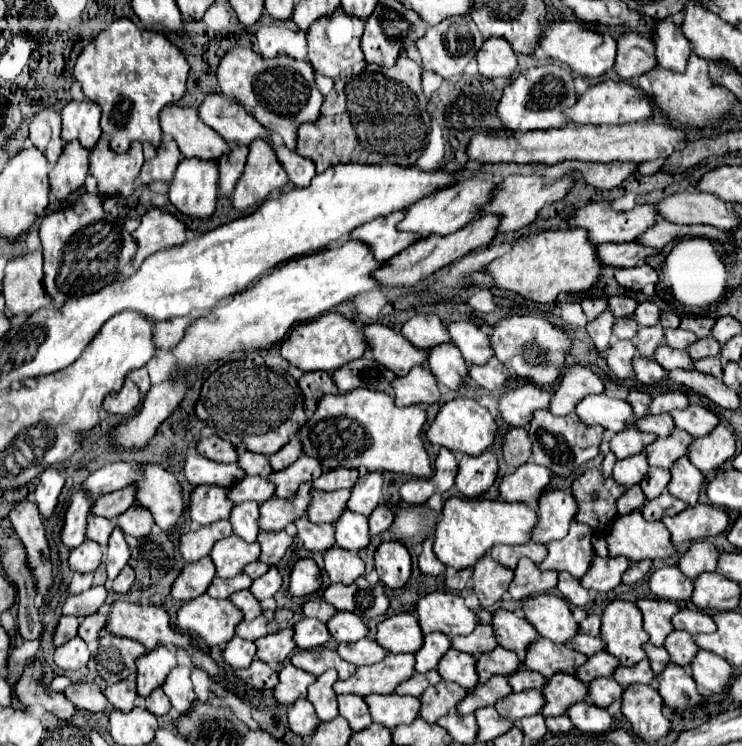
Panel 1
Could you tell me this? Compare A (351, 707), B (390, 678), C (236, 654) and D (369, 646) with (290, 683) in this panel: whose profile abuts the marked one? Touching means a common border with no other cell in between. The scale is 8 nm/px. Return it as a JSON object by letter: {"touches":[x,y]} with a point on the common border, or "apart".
{"A":"apart","B":"apart","C":"apart","D":"apart"}

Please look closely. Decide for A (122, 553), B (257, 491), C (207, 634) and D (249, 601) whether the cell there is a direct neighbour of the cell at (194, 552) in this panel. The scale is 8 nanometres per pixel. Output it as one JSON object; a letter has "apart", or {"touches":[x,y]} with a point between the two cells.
{"A":"apart","B":"apart","C":"apart","D":"apart"}

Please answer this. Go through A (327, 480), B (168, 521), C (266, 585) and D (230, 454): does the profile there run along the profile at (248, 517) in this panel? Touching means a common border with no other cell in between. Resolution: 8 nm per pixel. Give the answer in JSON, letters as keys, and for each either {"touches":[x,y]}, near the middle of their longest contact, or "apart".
{"A":"apart","B":"apart","C":"apart","D":"apart"}

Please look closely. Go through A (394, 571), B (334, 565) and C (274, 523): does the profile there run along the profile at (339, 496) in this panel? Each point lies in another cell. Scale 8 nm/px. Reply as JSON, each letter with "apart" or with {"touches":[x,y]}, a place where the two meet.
{"A":"apart","B":"apart","C":{"touches":[309,502]}}

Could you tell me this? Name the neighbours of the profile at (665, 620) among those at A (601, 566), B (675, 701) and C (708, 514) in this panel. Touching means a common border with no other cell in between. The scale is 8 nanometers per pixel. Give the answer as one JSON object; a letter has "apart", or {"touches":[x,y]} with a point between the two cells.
{"A":"apart","B":"apart","C":"apart"}

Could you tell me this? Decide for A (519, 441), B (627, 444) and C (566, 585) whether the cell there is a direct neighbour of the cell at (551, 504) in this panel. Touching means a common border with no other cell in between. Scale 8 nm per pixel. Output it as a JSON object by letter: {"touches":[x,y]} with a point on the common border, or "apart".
{"A":"apart","B":"apart","C":"apart"}

